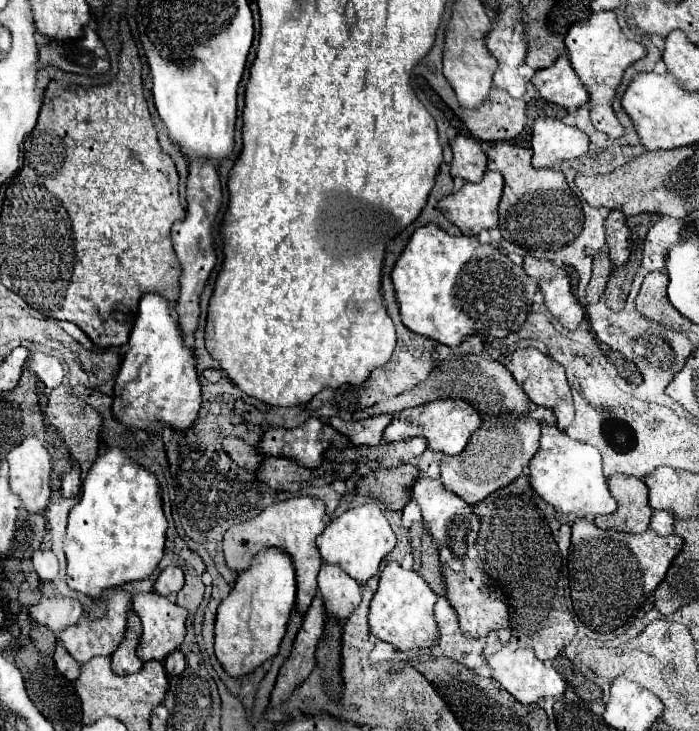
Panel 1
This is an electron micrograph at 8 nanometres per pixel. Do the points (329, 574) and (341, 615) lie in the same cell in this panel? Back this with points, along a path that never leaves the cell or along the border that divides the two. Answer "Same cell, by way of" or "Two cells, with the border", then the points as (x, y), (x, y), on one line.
Same cell, by way of (337, 595)

